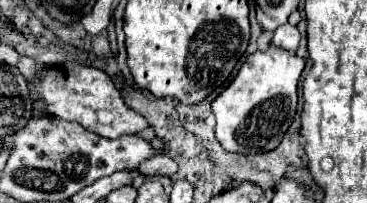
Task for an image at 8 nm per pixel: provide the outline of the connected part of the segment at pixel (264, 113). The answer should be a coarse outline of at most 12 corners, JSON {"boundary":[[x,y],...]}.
{"boundary":[[251,54],[211,104],[219,144],[277,148],[297,110],[303,58]]}

